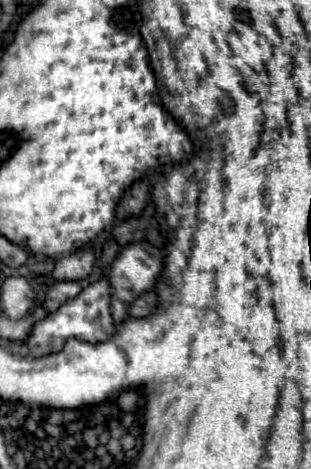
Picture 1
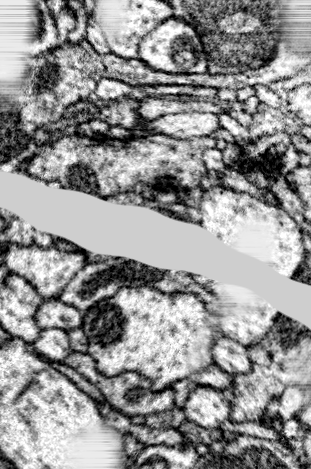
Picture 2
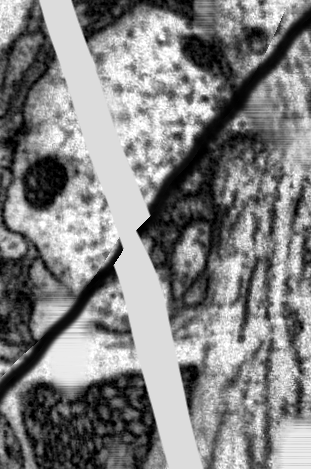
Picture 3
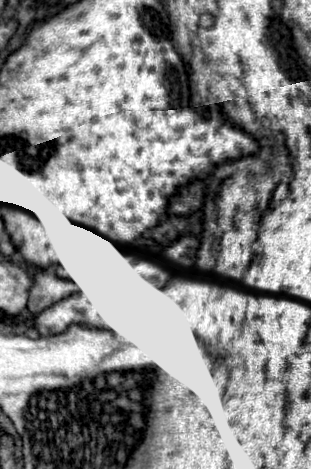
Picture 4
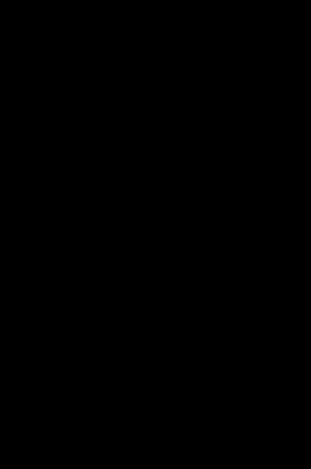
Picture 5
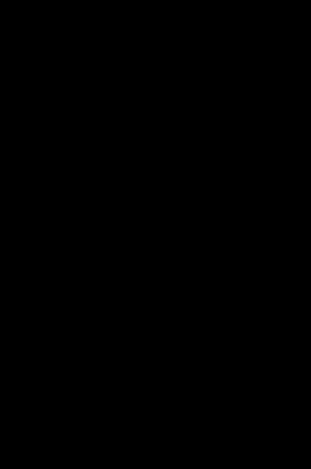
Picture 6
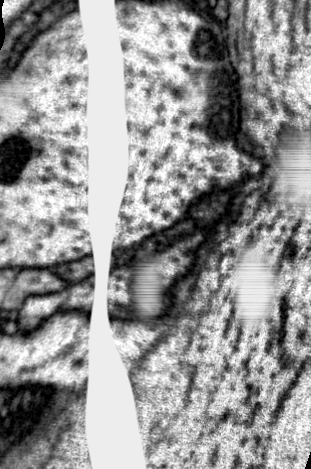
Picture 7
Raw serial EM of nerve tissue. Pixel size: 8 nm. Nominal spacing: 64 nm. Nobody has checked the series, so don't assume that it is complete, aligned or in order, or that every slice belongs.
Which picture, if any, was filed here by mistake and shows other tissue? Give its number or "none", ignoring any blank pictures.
2

